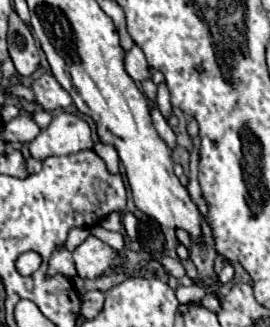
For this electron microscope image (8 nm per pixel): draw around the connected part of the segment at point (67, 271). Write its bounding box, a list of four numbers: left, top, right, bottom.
[48,246,76,278]

